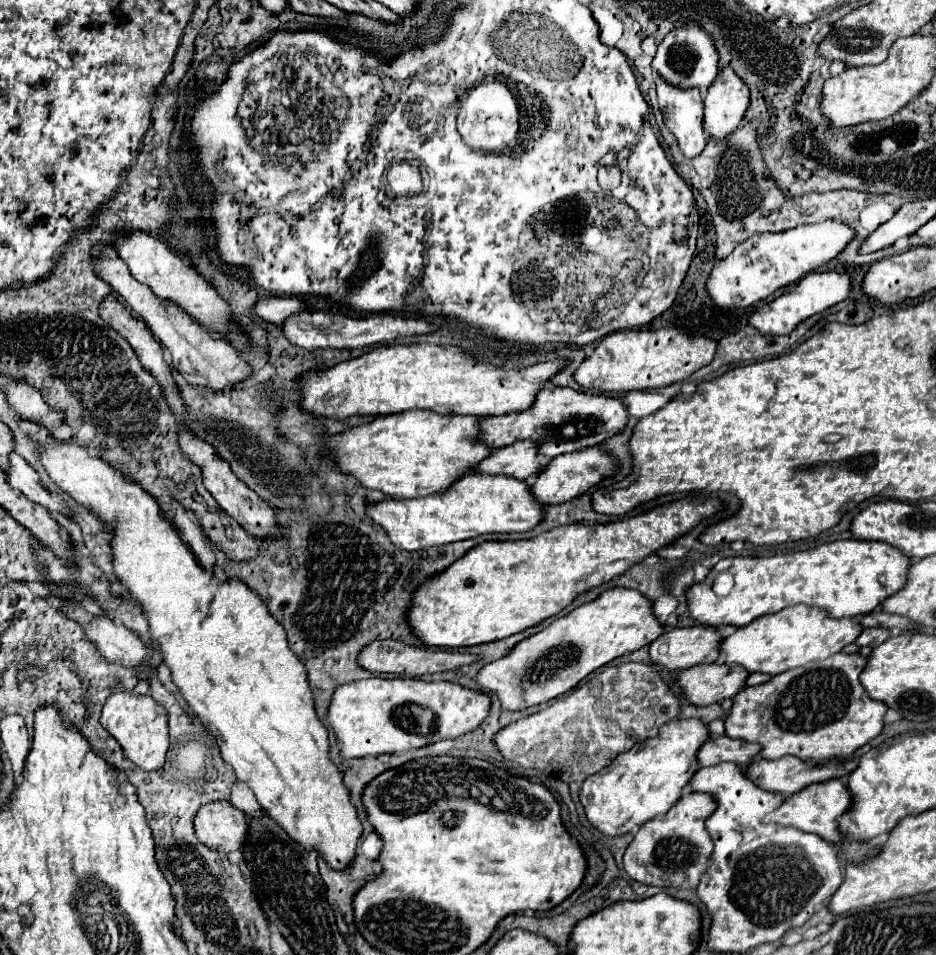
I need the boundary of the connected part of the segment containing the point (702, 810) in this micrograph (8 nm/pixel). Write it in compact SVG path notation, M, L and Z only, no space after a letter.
M692 792L682 796L666 816L652 818L642 824L634 840L624 854L624 870L630 878L646 886L660 888L696 888L708 868L708 860L714 852L714 842L704 826L706 818L716 810L716 800L706 792Z

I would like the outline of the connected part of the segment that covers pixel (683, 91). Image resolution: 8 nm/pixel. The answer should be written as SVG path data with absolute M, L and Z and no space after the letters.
M656 76L658 106L664 114L664 124L676 136L684 156L694 158L706 146L706 136L702 130L704 102L698 88L680 88Z

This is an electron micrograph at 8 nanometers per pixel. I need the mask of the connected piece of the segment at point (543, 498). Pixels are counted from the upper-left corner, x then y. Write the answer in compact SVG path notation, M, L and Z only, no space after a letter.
M598 446L580 450L580 452L572 452L572 454L560 454L560 456L552 458L550 464L538 474L536 482L532 484L532 494L542 504L562 504L562 502L578 498L580 494L584 494L592 486L596 486L600 480L614 476L616 472L618 472L618 468L614 464L614 458Z

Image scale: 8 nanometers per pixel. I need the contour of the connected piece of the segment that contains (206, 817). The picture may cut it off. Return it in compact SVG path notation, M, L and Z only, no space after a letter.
M216 800L202 806L194 818L194 828L202 844L226 854L234 850L242 852L248 838L246 814L228 800Z

